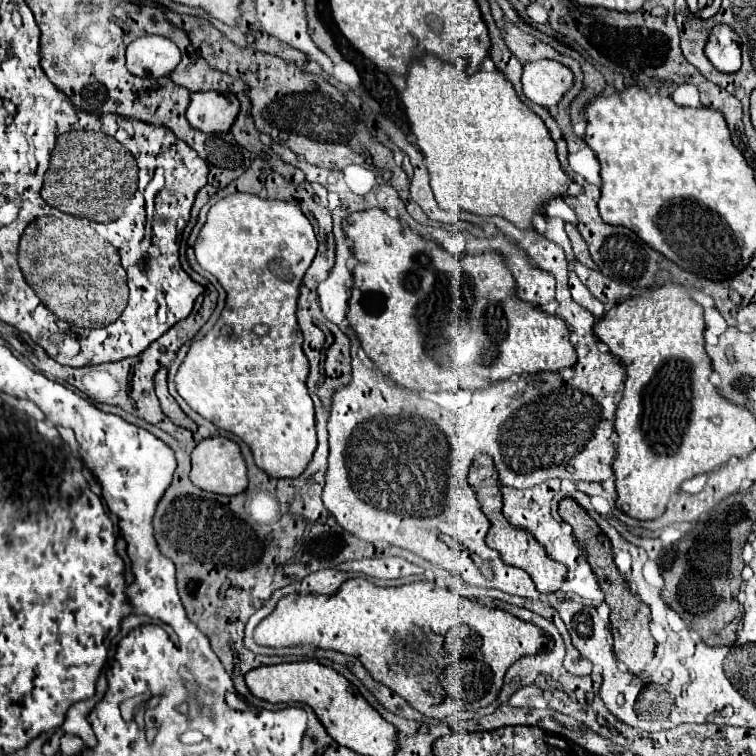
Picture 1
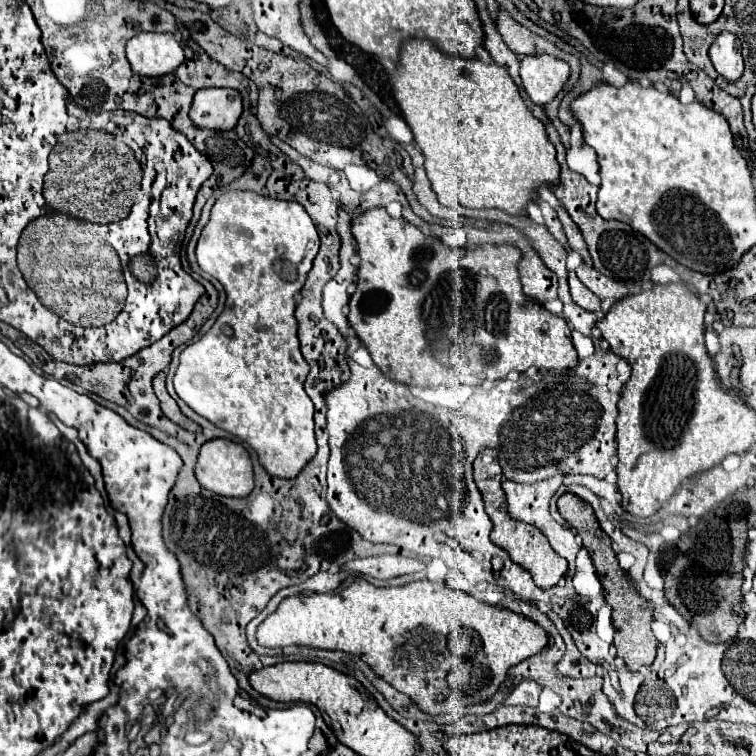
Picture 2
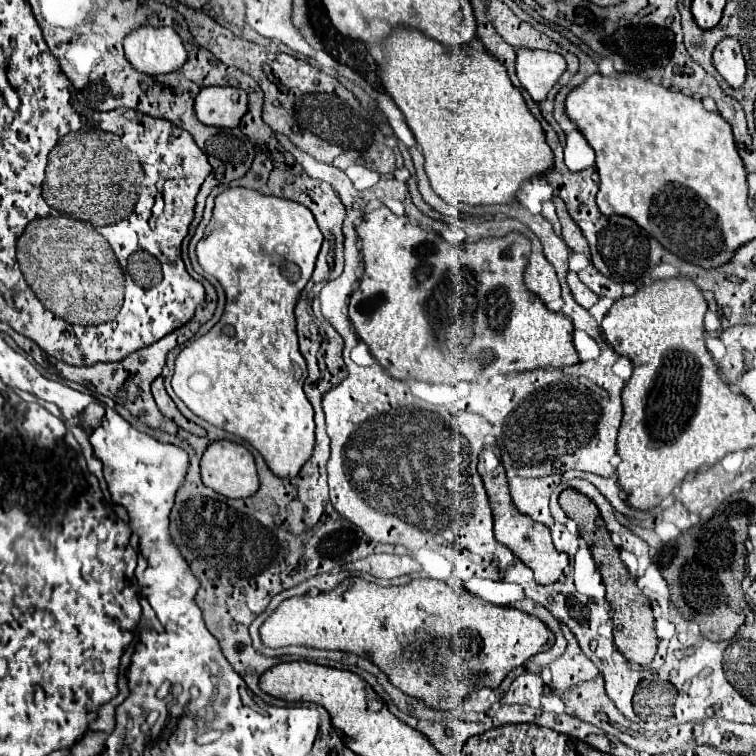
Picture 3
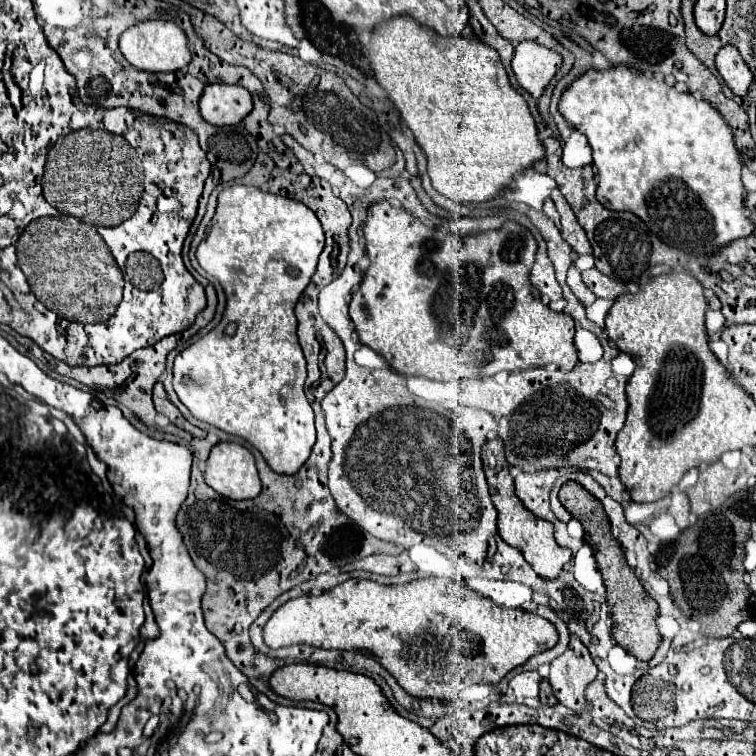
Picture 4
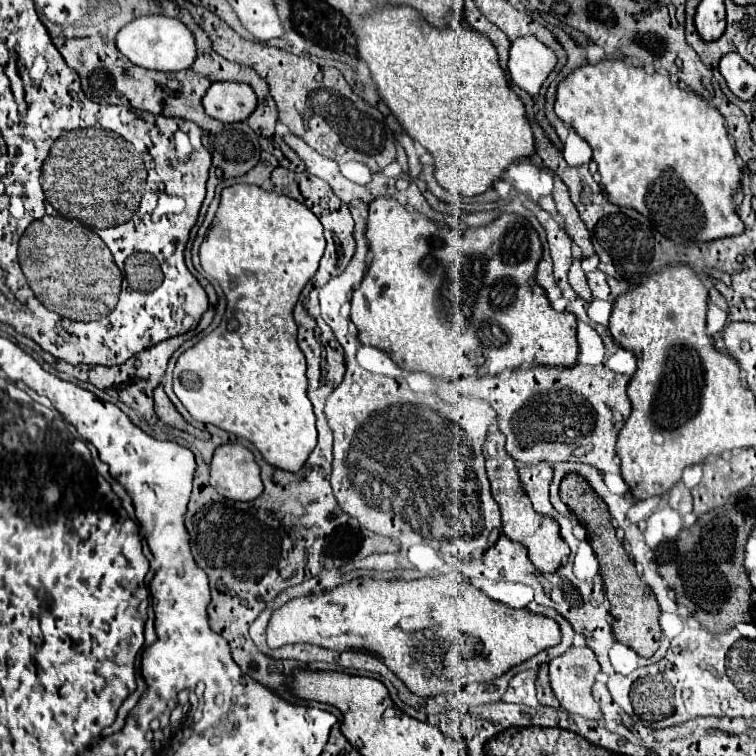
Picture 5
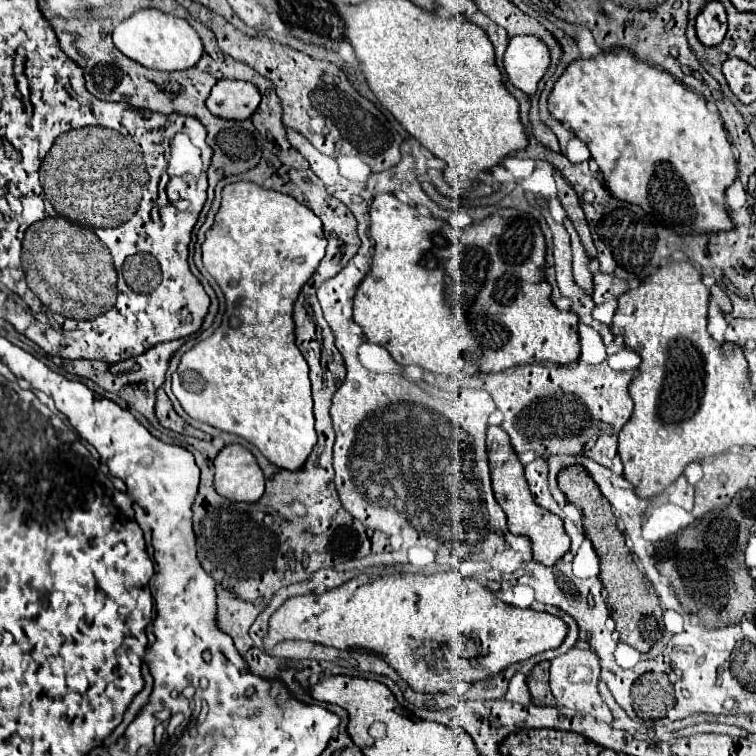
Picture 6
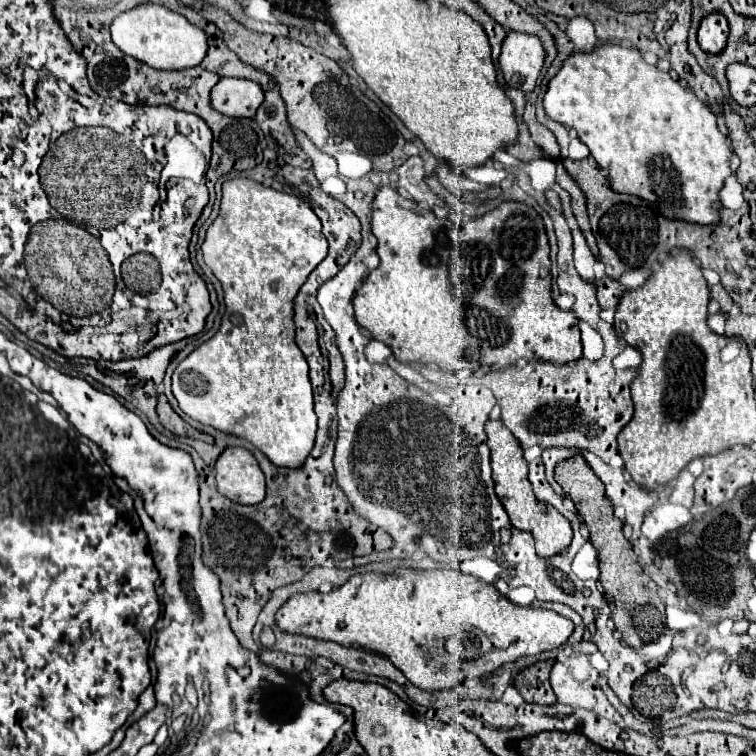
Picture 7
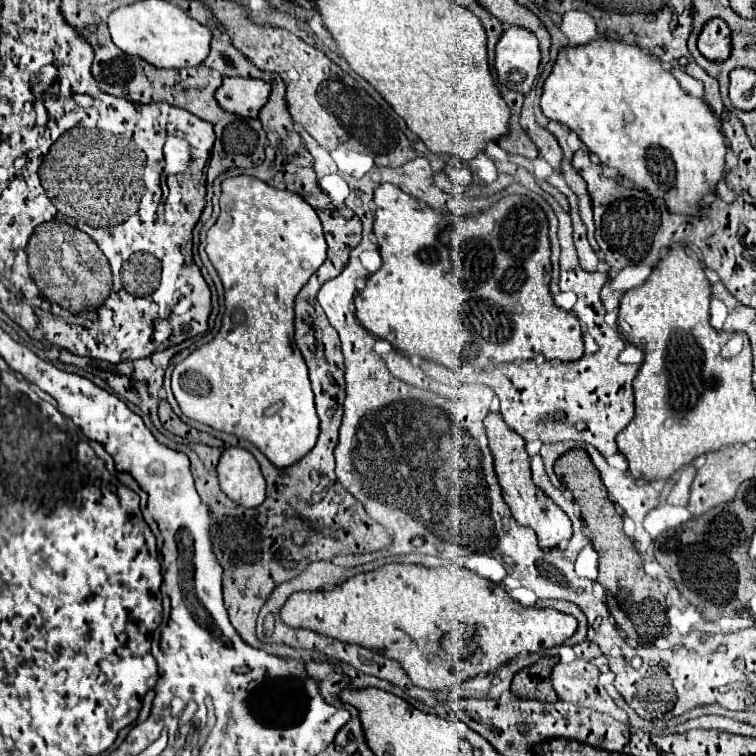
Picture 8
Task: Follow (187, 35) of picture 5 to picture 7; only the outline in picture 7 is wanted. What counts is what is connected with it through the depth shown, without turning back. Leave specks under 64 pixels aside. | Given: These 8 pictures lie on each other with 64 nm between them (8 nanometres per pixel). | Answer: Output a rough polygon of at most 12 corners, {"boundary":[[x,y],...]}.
{"boundary":[[152,2],[118,14],[112,42],[158,70],[198,66],[202,28]]}

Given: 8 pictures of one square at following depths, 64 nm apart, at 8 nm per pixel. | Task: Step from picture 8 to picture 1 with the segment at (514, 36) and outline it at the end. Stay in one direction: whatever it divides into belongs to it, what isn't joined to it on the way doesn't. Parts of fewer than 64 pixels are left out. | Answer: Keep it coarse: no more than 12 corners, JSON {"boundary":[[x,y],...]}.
{"boundary":[[526,62],[524,96],[546,108],[572,86],[568,66]]}

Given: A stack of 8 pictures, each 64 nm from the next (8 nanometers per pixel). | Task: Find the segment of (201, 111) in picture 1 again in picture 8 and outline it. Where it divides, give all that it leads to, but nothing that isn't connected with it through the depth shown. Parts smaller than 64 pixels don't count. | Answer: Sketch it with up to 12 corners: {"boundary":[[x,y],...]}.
{"boundary":[[224,78],[218,104],[256,118],[272,86],[256,78]]}

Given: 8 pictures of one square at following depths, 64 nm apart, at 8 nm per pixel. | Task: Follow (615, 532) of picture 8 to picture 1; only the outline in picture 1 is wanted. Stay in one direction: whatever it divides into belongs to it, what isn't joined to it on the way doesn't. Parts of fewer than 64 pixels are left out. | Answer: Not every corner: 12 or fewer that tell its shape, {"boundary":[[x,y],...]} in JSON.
{"boundary":[[578,506],[558,514],[586,550],[606,604],[614,654],[638,674],[654,658],[650,608],[620,576],[610,540]]}

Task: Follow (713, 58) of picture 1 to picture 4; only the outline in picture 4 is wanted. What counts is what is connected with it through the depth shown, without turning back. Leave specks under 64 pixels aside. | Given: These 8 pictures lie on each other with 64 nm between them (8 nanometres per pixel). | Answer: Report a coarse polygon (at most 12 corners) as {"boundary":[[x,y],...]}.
{"boundary":[[724,46],[716,68],[736,96],[744,98],[754,74],[734,46]]}

